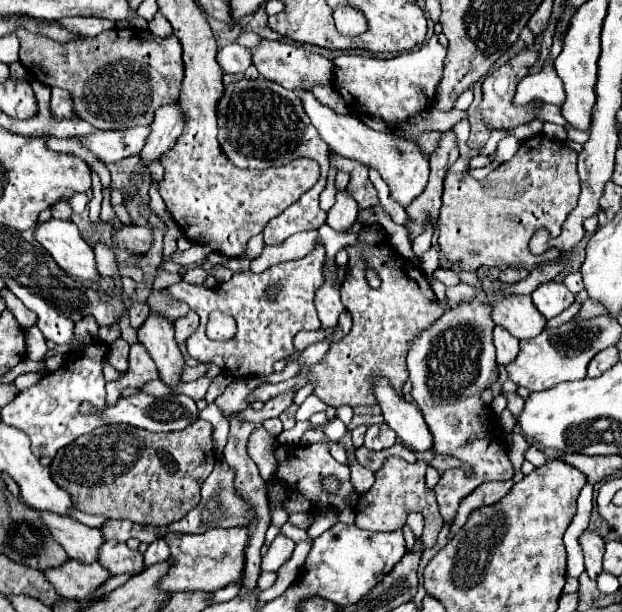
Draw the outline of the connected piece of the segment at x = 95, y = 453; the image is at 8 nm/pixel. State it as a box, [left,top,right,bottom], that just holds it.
[52,420,214,526]

